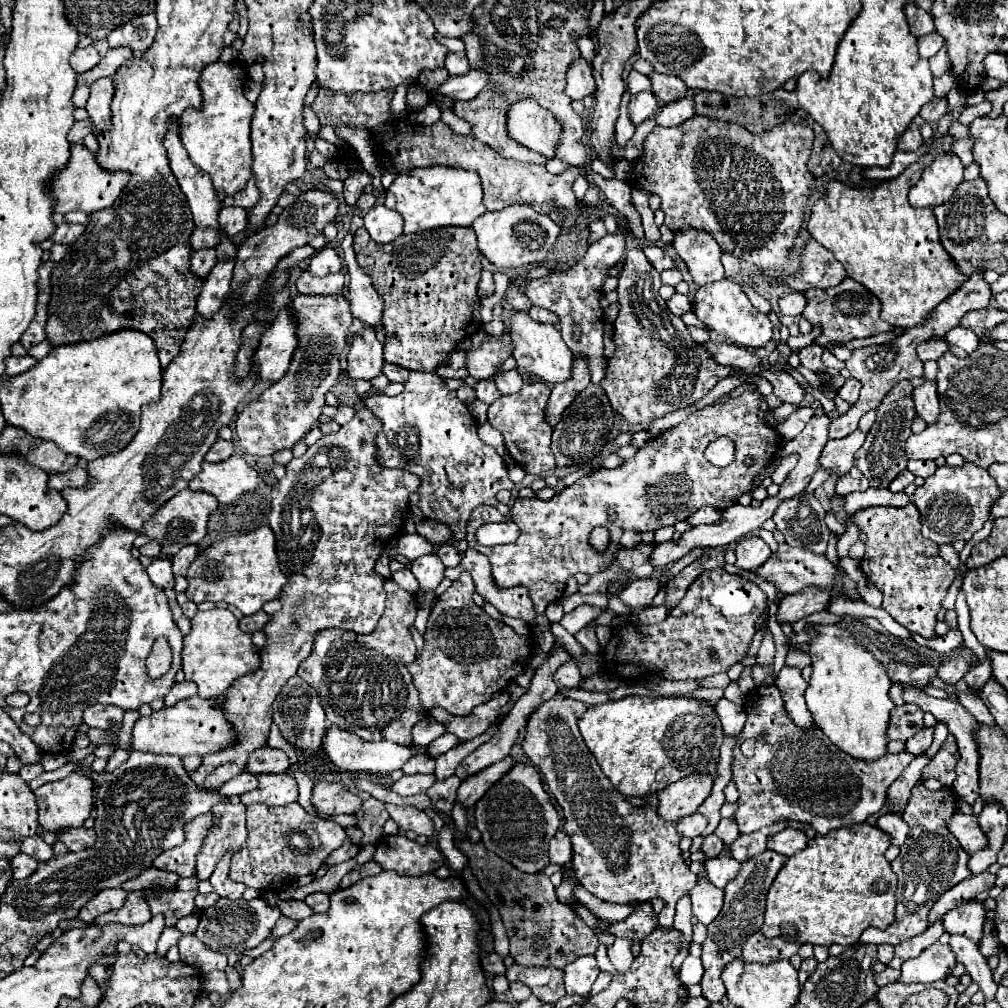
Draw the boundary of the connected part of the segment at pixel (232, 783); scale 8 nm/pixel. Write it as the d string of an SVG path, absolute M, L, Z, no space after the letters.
M241 772L239 776L235 776L235 778L231 778L229 782L225 782L225 784L219 788L219 792L221 792L221 794L227 794L227 796L233 796L233 794L241 796L241 794L245 794L245 792L249 792L249 790L255 790L257 786L259 786L259 782L257 782L257 776L255 776L255 774Z

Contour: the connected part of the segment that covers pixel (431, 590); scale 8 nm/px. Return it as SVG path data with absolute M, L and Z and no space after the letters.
M427 554L427 556L421 556L421 558L411 562L411 572L419 582L419 612L417 612L415 628L423 634L425 626L427 626L429 612L435 606L435 602L433 602L435 600L435 590L443 580L445 566L437 558L437 554Z

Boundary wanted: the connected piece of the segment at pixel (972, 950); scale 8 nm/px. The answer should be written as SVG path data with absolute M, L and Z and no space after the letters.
M951 936L949 946L955 952L957 962L965 966L965 972L973 978L985 998L993 1000L997 994L997 984L993 980L991 968L987 966L987 958L979 952L979 946L965 936Z

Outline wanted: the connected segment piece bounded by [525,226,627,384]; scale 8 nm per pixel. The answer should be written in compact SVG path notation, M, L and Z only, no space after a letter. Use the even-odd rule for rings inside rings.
M619 226L615 234L605 234L601 240L591 244L585 252L585 256L571 268L551 272L549 276L535 278L529 282L525 296L541 308L547 308L555 312L561 320L561 334L565 344L571 348L575 356L587 356L589 358L589 368L591 368L591 382L599 384L603 376L607 374L607 356L603 354L603 310L599 306L601 298L601 288L603 280L607 276L607 268L615 266L623 254L625 254L625 228ZM575 328L581 330L579 340L573 338Z

